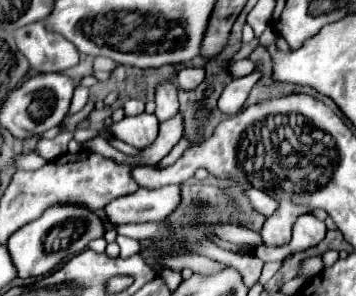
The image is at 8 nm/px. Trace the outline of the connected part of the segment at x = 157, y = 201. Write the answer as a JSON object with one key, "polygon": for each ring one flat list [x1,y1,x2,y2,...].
{"polygon":[[163,186,157,190,139,188,129,196,115,198,105,206,107,220,113,224,155,222,169,218,181,202,181,186]]}

